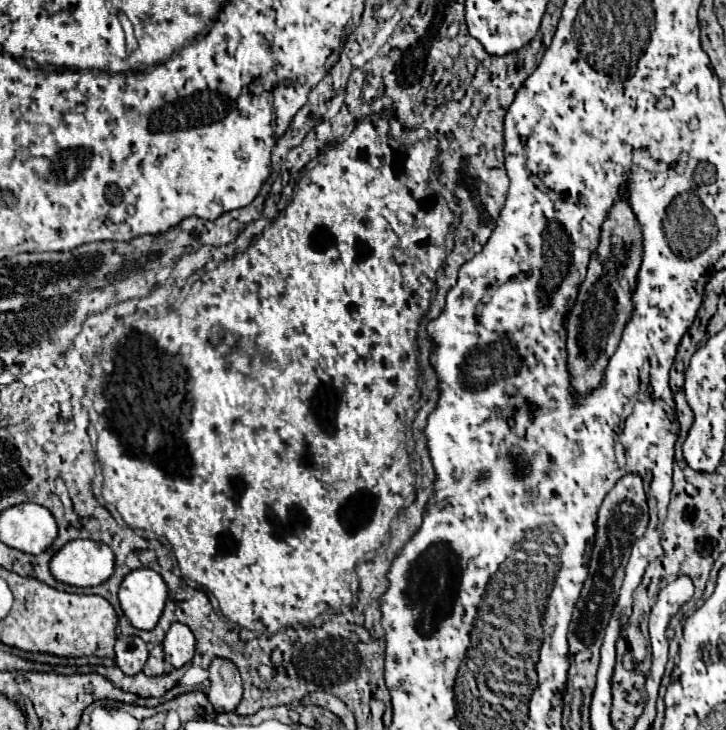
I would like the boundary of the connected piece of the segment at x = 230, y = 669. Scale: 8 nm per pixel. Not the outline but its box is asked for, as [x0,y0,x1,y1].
[208,657,242,713]

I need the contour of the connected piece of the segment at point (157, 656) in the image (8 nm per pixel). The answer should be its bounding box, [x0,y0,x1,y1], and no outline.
[144,645,164,675]

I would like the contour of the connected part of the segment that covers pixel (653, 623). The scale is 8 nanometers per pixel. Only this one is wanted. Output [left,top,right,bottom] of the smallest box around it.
[650,575,694,657]

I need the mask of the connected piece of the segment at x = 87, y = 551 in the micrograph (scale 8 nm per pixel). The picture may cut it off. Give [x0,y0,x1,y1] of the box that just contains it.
[50,539,114,587]

